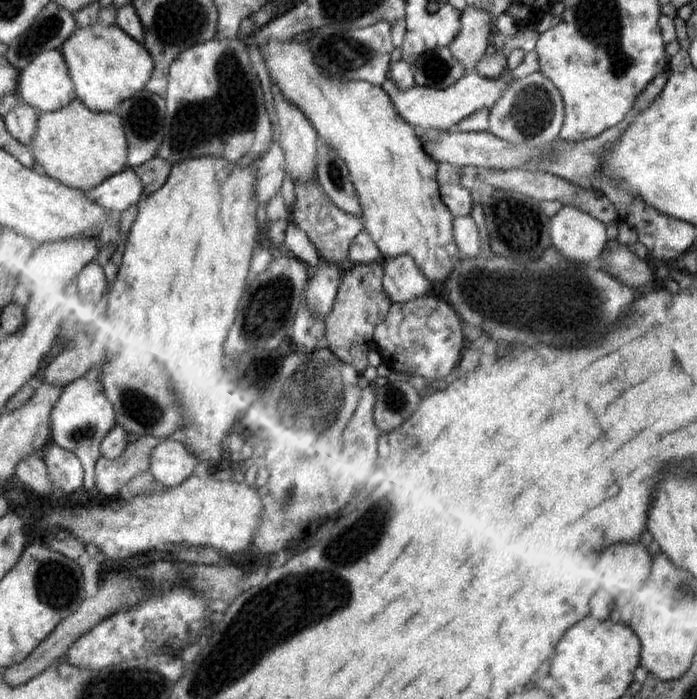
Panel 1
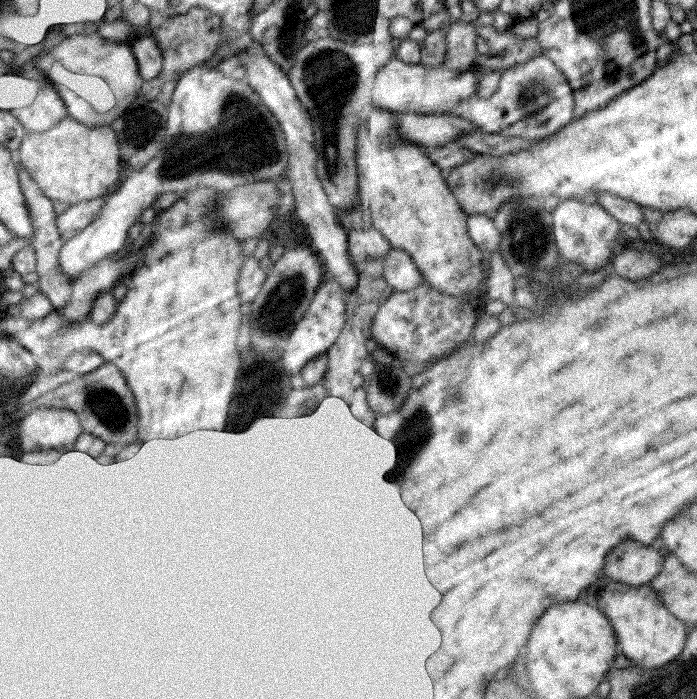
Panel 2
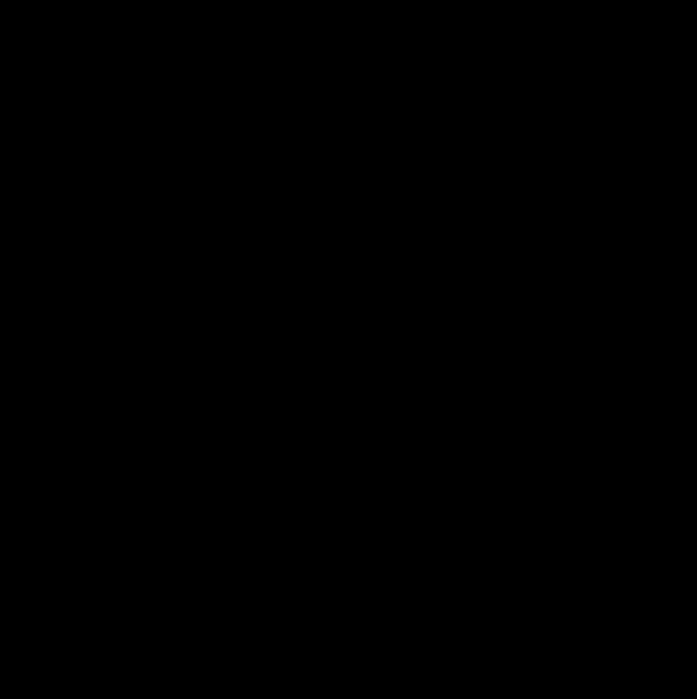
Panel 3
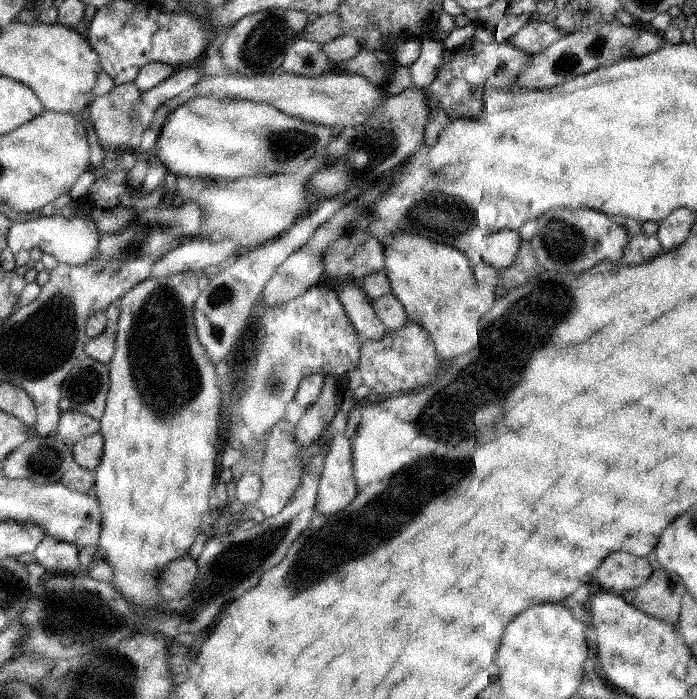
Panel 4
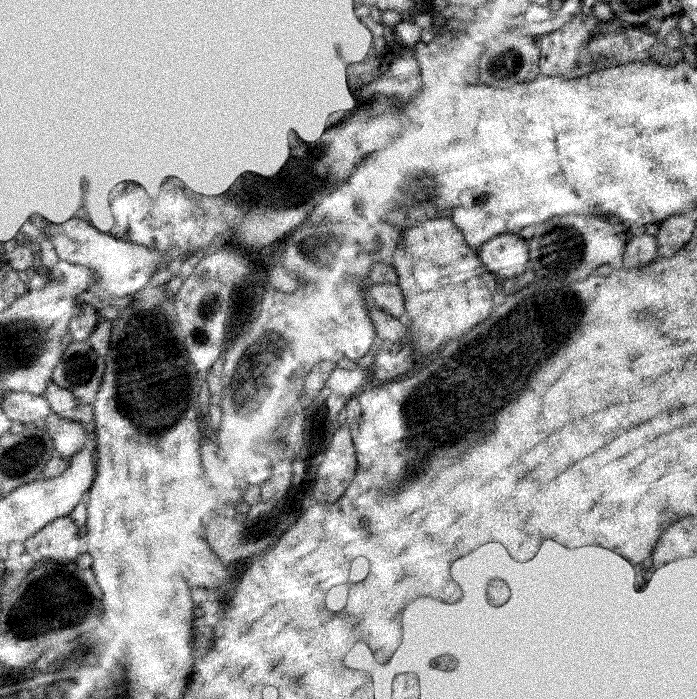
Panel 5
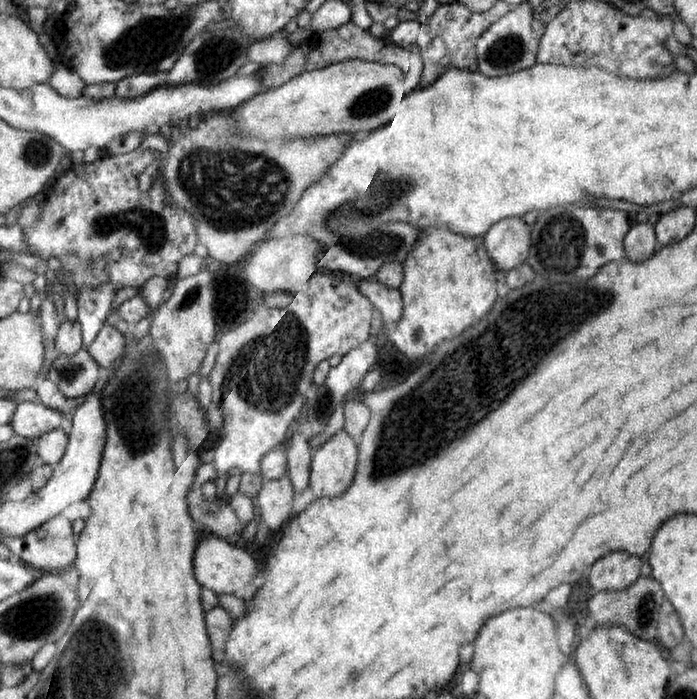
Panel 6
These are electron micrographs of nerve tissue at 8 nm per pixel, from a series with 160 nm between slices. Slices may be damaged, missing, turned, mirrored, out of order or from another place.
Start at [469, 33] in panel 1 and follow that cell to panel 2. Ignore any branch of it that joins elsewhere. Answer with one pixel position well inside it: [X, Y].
[461, 48]

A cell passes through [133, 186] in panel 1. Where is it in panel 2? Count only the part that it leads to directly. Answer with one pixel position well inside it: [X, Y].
[79, 217]

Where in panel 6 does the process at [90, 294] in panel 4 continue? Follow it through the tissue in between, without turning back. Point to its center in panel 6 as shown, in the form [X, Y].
[8, 355]

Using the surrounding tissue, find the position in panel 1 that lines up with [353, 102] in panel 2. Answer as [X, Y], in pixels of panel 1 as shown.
[345, 83]

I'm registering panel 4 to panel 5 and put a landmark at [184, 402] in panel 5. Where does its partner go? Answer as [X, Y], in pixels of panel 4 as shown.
[186, 409]

